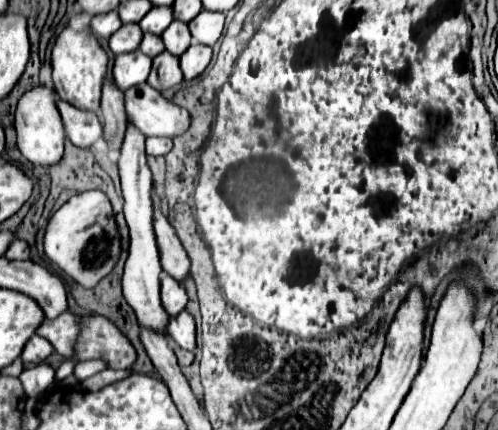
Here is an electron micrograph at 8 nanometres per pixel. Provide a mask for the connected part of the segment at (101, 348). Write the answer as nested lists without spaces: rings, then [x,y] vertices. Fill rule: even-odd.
[[[97,315],[79,317],[79,335],[73,347],[75,361],[101,359],[107,363],[107,369],[129,369],[135,361],[135,349],[121,335],[115,325]]]

